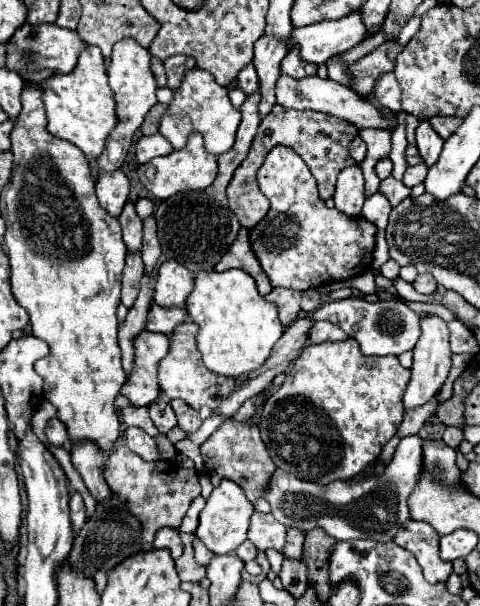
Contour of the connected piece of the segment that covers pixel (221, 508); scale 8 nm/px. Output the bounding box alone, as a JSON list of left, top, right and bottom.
[196,480,254,554]

